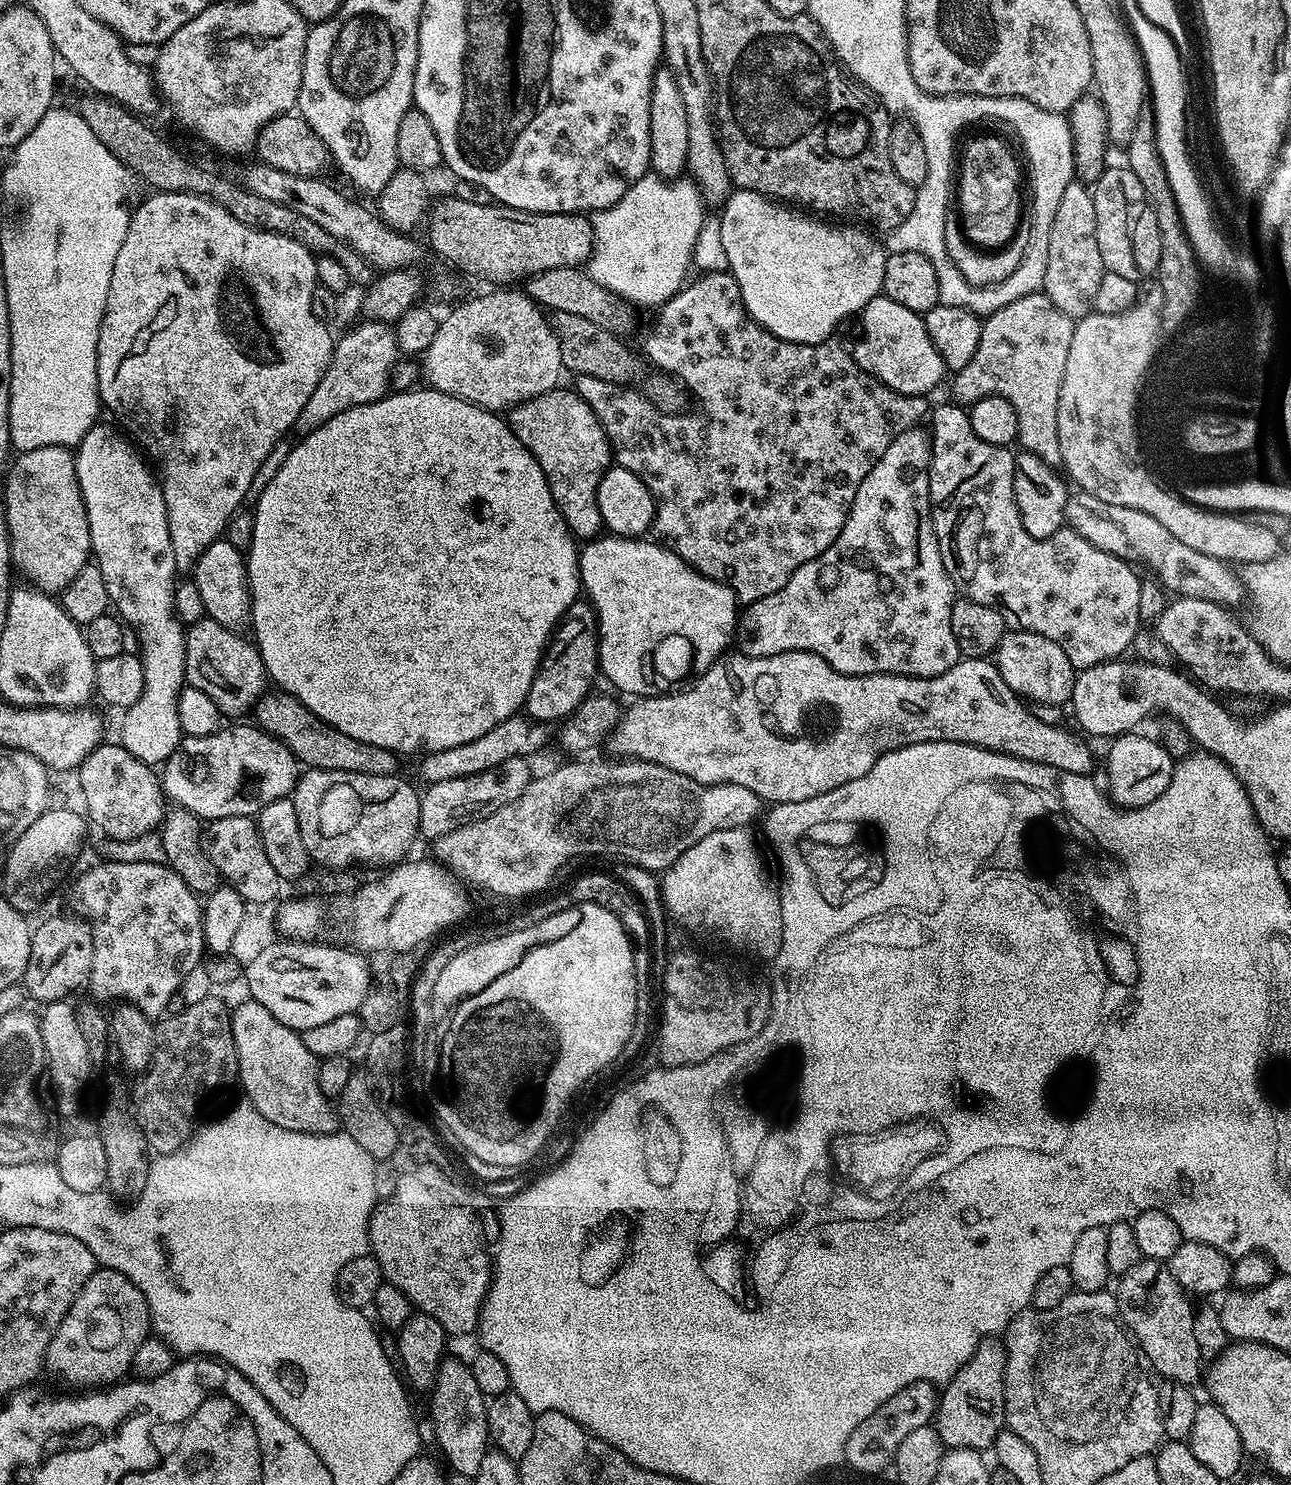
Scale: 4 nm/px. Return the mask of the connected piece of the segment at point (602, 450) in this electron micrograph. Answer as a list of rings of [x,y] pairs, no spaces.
[[[557,386],[517,404],[507,413],[512,432],[530,450],[548,480],[560,519],[577,541],[595,540],[604,528],[596,505],[596,491],[614,457],[594,410],[571,387]]]

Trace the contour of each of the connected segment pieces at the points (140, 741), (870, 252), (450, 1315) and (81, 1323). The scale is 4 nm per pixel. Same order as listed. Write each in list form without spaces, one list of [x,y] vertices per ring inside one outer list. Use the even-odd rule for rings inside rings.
[[[98,422],[82,437],[74,448],[76,477],[80,483],[80,493],[84,499],[86,518],[90,526],[91,559],[98,566],[98,570],[102,570],[111,607],[131,631],[132,628],[136,631],[136,640],[140,643],[138,655],[144,671],[142,698],[138,698],[134,706],[125,709],[120,742],[144,764],[158,766],[168,760],[183,743],[184,735],[181,719],[178,718],[177,702],[180,691],[186,687],[186,628],[176,617],[178,573],[174,562],[174,546],[170,542],[164,491],[161,490],[159,479],[154,475],[149,461],[141,455],[137,445],[123,431],[120,432],[115,432],[104,422]]]
[[[733,191],[722,211],[720,248],[740,287],[744,311],[780,340],[823,344],[839,320],[851,312],[863,312],[874,297],[881,295],[886,252],[867,236],[867,231],[823,224],[812,216],[791,212],[788,206],[759,192]],[[800,271],[804,271],[804,280],[796,281],[792,275]],[[796,307],[820,320],[776,320],[776,312]]]
[[[410,1170],[402,1176],[392,1197],[385,1204],[383,1201],[368,1220],[371,1255],[380,1263],[385,1281],[402,1290],[413,1309],[437,1320],[449,1337],[475,1333],[480,1322],[480,1307],[484,1304],[493,1272],[484,1272],[484,1256],[480,1256],[480,1252],[476,1252],[476,1244],[472,1244],[472,1224],[468,1224],[468,1216],[464,1216],[456,1204],[448,1204],[448,1200],[440,1196],[440,1188],[436,1188],[436,1180],[432,1180],[432,1176],[413,1176]]]
[[[97,1267],[50,1338],[44,1364],[76,1384],[111,1386],[129,1375],[134,1354],[149,1336],[148,1303],[142,1290],[126,1274]]]

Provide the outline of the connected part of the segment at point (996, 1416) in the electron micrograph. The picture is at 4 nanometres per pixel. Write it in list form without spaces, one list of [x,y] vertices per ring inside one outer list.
[[[993,1334],[980,1341],[974,1354],[951,1378],[951,1383],[964,1384],[968,1392],[960,1392],[953,1398],[950,1393],[939,1393],[938,1407],[934,1412],[934,1427],[939,1432],[942,1442],[948,1448],[974,1448],[977,1450],[991,1449],[996,1442],[996,1435],[1005,1427],[1004,1423],[1004,1367],[1008,1365],[1008,1349],[999,1335]]]

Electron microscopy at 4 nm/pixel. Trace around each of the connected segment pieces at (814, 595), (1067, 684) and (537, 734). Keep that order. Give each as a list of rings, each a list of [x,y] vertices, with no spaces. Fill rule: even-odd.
[[[920,426],[910,427],[902,434],[898,434],[898,438],[894,438],[894,442],[890,442],[890,446],[886,446],[886,454],[882,454],[882,458],[878,458],[878,462],[872,467],[870,474],[866,474],[866,478],[862,478],[862,486],[858,486],[858,494],[854,494],[854,502],[850,506],[846,522],[833,544],[821,556],[806,562],[798,570],[794,570],[790,582],[786,582],[786,586],[782,586],[782,590],[774,590],[774,594],[766,594],[766,598],[756,600],[743,609],[735,635],[738,644],[740,640],[739,651],[743,655],[773,656],[783,652],[813,652],[818,654],[818,658],[822,658],[830,666],[834,666],[834,670],[851,676],[869,676],[886,672],[890,676],[914,676],[917,680],[930,680],[940,678],[943,672],[944,675],[951,673],[954,665],[962,658],[952,629],[952,606],[958,599],[958,593],[956,585],[952,583],[950,574],[942,562],[938,538],[932,525],[932,513],[928,502],[930,494],[928,467],[932,457],[932,441],[929,433],[925,429],[923,432],[922,429],[923,427]]]
[[[1007,631],[996,648],[994,663],[1012,692],[1029,703],[1064,706],[1071,701],[1076,669],[1062,648],[1042,635]]]
[[[517,714],[511,716],[505,722],[494,726],[479,738],[472,742],[462,743],[460,746],[450,747],[449,750],[427,753],[418,768],[423,783],[437,784],[450,781],[453,778],[469,777],[472,774],[481,773],[482,770],[493,769],[512,757],[530,758],[540,751],[550,740],[551,728],[545,721],[530,721],[527,717]]]

